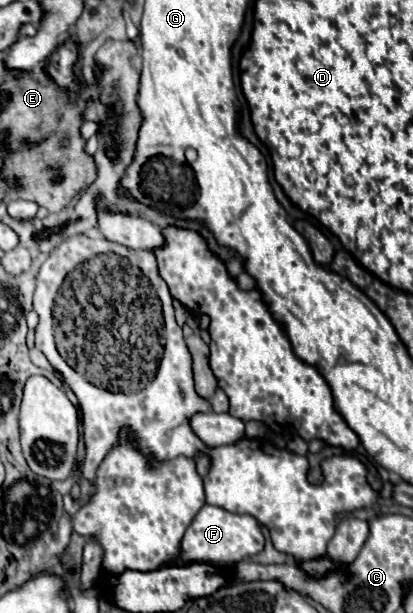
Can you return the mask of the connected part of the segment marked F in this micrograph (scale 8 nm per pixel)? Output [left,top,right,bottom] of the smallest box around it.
[176,505,264,565]

